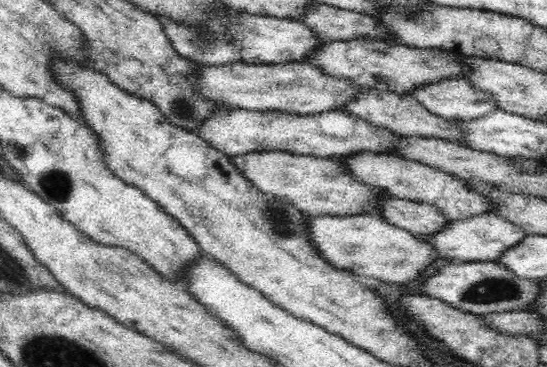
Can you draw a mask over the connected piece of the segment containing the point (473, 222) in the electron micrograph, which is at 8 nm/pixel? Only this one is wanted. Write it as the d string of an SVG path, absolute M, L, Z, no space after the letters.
M482 213L470 216L466 220L447 221L446 226L442 230L420 235L420 239L424 243L428 243L433 254L436 254L440 258L454 262L486 262L496 261L496 258L502 256L502 252L506 248L512 248L514 244L518 244L526 235L527 233L514 225L514 223L506 221L502 217L498 217L498 215L492 213Z

